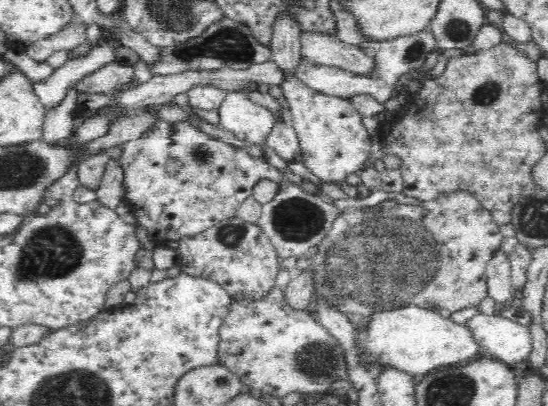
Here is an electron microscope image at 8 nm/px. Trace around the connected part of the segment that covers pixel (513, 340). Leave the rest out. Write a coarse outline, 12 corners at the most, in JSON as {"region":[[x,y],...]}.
{"region":[[474,314],[465,329],[489,356],[528,358],[528,329],[501,315]]}

